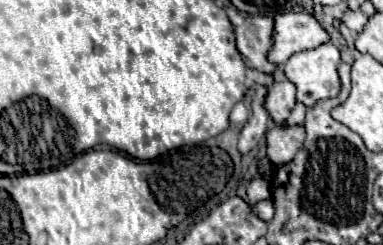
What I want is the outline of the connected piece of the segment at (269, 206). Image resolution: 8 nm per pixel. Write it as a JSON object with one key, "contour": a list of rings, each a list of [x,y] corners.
{"contour":[[[266,198],[266,200],[258,202],[258,204],[254,204],[252,210],[256,210],[256,216],[262,218],[262,220],[270,220],[270,218],[274,218],[274,212],[276,212],[276,210],[274,210],[274,202],[272,202],[272,198]]]}

